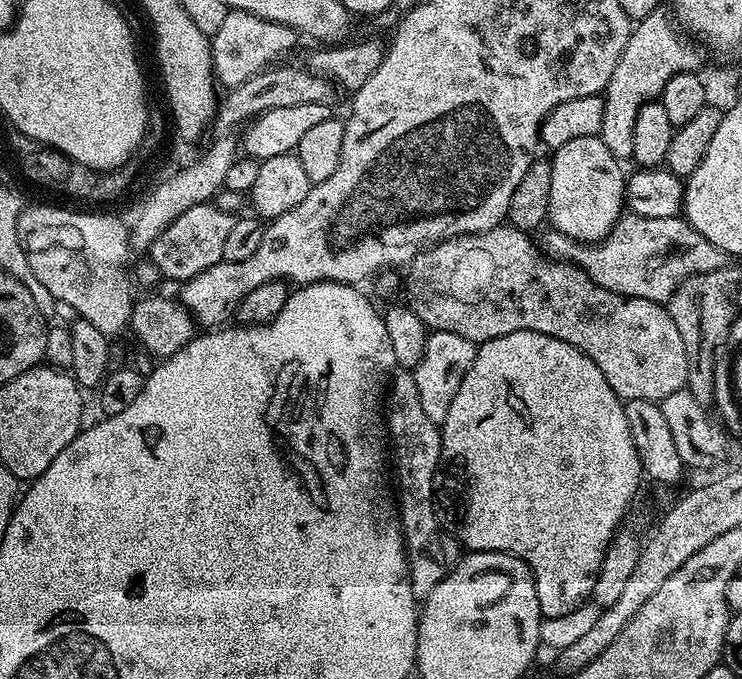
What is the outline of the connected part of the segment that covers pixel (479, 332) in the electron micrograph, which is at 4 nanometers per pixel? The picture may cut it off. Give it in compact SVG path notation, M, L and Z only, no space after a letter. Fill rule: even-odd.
M501 226L478 234L455 236L449 240L442 241L441 244L435 244L433 248L424 249L423 252L420 252L412 259L411 264L407 265L408 277L405 278L404 276L402 280L403 291L408 291L408 297L406 297L408 307L414 310L414 314L418 314L418 318L422 318L424 327L432 332L462 334L462 338L470 338L477 346L484 344L488 340L498 338L502 334L514 334L518 330L530 330L538 334L546 334L550 338L558 338L562 342L570 342L570 346L582 350L582 354L586 354L586 358L590 358L594 362L594 366L598 366L598 370L602 370L602 375L606 378L606 382L610 382L610 390L614 390L614 394L618 394L623 401L655 400L659 402L666 398L666 394L674 394L678 389L687 385L688 379L686 378L684 367L676 366L676 368L671 368L668 364L660 364L661 305L650 302L646 298L630 298L622 294L614 294L610 290L598 286L575 264L563 260L554 260L543 255L541 249L537 247L532 239L533 237L527 232L520 232L517 228L511 226Z

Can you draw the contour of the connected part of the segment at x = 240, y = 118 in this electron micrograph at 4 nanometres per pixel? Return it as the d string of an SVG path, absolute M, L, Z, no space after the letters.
M269 66L263 72L254 74L254 78L246 78L246 82L223 93L214 117L214 128L217 133L231 133L253 118L261 116L266 110L278 110L281 106L335 105L336 95L338 95L335 84L328 83L321 76L314 75L302 66L300 68L280 67Z

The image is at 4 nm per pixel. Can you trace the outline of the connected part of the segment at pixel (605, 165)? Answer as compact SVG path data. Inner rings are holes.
M599 135L572 138L553 151L551 168L549 225L581 243L604 240L624 212L626 174Z

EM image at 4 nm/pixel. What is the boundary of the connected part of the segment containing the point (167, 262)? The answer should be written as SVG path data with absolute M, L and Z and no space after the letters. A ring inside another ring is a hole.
M209 202L194 206L178 215L162 234L159 234L150 249L150 259L165 281L183 282L210 270L210 266L224 259L222 249L226 246L226 237L230 234L233 213L223 212L215 203Z

